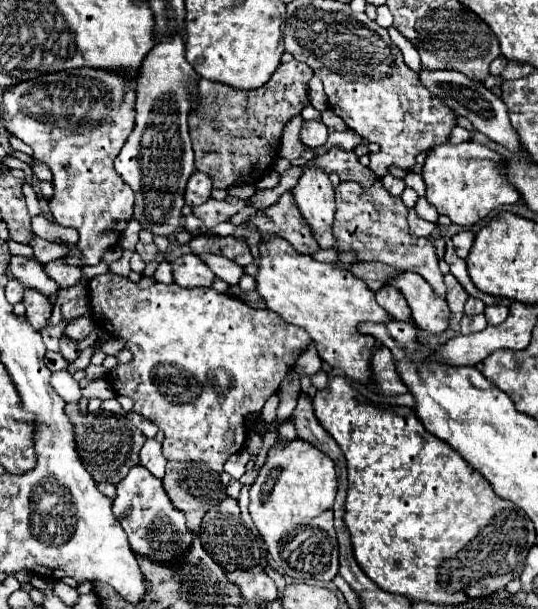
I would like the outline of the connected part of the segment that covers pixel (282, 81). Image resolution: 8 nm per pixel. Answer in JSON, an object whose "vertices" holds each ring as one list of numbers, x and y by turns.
{"vertices":[[292,59,290,63,280,63,274,77,256,91,238,91,222,83,212,83,208,79,198,81,196,107,190,111,190,137,196,153,196,169,214,177,214,187,230,189,238,183,250,183,264,177,274,163,274,155,280,153,280,135,284,125,302,113,308,101,308,81,314,73,302,63]]}

